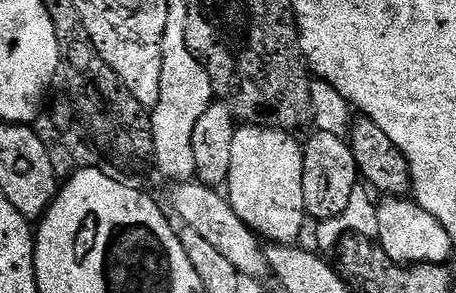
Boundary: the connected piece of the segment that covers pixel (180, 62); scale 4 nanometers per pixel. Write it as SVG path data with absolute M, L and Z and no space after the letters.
M167 27L164 34L163 71L160 72L159 104L151 111L150 126L153 132L153 161L155 160L163 177L180 184L196 177L191 139L195 124L199 122L203 112L196 101L196 95L199 93L199 74L191 76L191 66L187 66L187 55L192 51L188 44L181 44L181 40L175 42L177 44L173 44L171 29Z

